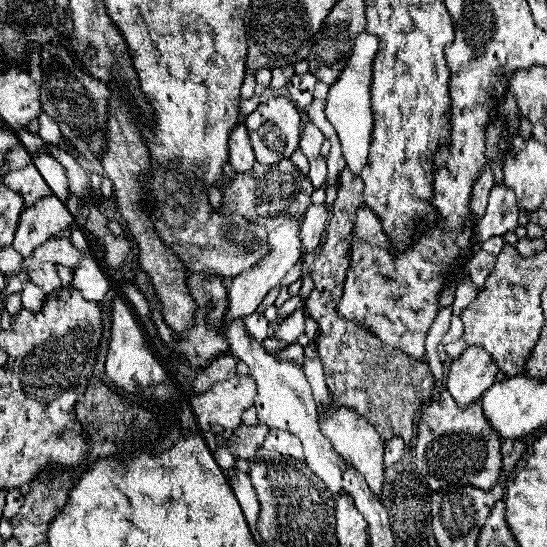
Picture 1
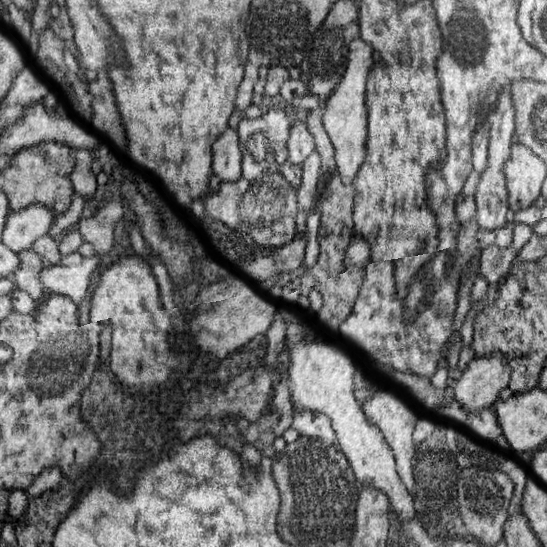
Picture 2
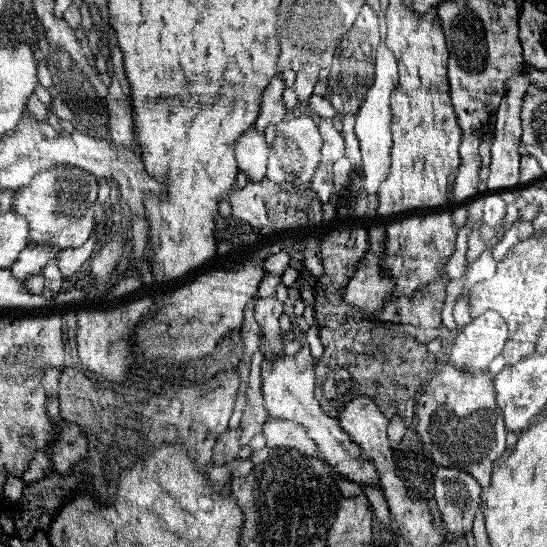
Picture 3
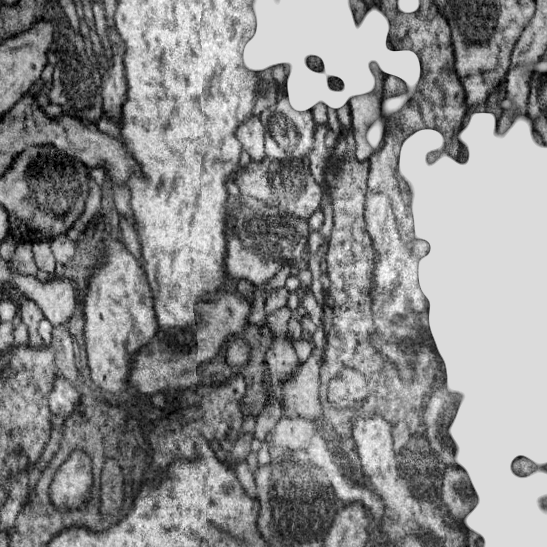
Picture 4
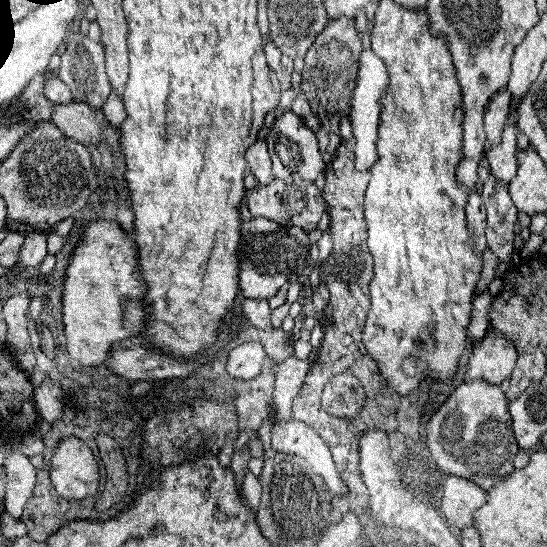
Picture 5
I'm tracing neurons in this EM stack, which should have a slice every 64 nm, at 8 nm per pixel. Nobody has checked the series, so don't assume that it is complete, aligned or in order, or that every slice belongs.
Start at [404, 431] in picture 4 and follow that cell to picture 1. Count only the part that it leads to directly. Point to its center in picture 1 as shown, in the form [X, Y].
[394, 450]

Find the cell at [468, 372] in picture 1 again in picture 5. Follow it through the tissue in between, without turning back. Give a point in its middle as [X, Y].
[493, 360]

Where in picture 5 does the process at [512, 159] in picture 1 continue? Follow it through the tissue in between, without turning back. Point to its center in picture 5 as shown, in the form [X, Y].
[531, 190]

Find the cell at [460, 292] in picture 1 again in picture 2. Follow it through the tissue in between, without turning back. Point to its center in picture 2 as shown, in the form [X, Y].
[479, 290]

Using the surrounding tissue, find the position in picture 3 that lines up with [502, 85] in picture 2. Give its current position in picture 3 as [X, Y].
[505, 97]

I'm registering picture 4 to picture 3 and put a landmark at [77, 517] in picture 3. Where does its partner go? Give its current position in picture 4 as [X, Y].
[72, 540]

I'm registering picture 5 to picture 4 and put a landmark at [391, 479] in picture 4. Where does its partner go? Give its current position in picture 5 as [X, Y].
[388, 487]

